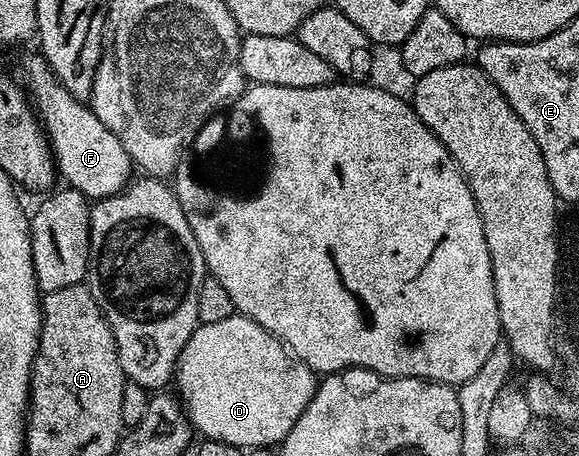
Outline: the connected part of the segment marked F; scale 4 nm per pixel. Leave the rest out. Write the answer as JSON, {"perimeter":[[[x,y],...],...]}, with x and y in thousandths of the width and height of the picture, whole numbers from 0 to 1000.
{"perimeter":[[[59,118],[43,140],[41,191],[60,230],[71,279],[85,303],[92,327],[92,349],[104,393],[114,406],[142,421],[155,441],[181,439],[209,421],[225,401],[233,377],[230,349],[212,329],[212,311],[171,268],[159,235],[145,219],[131,219],[102,180],[102,171],[85,149],[76,123]]]}

